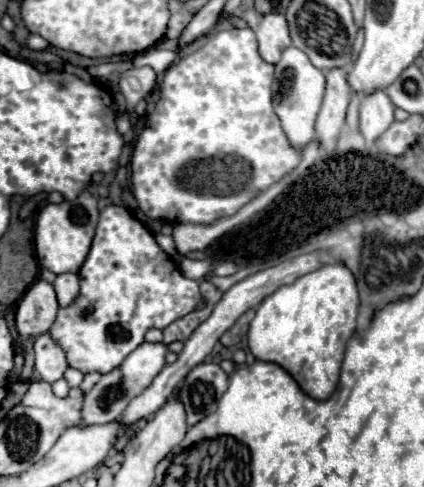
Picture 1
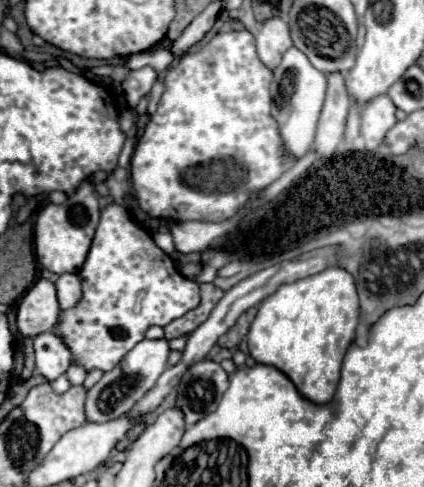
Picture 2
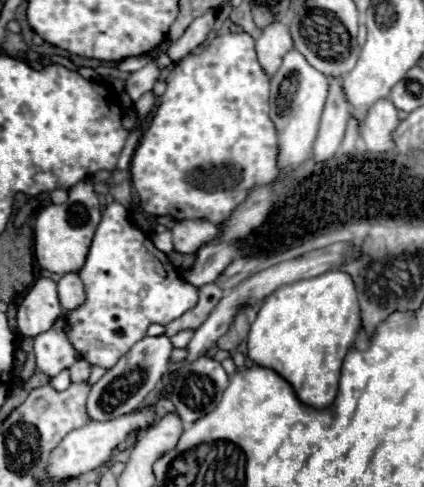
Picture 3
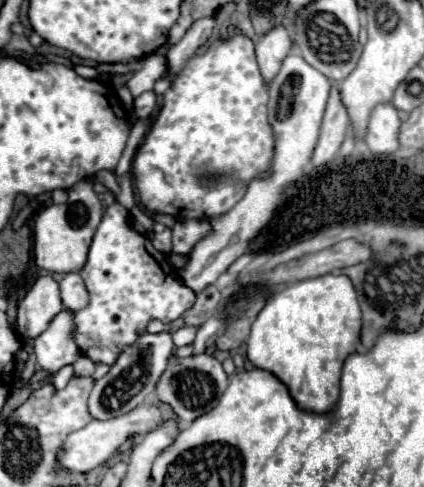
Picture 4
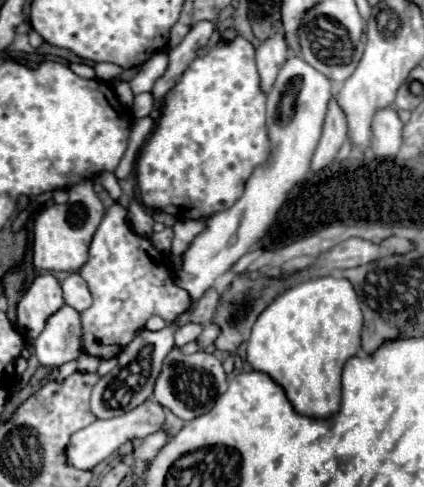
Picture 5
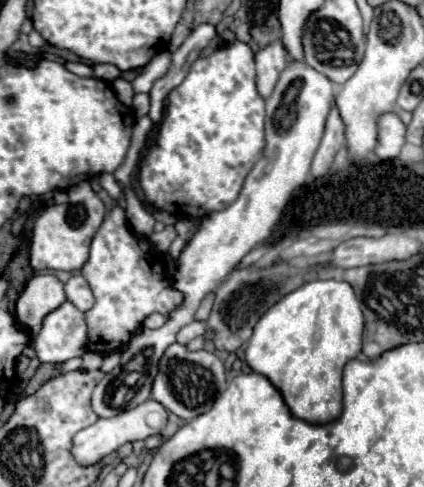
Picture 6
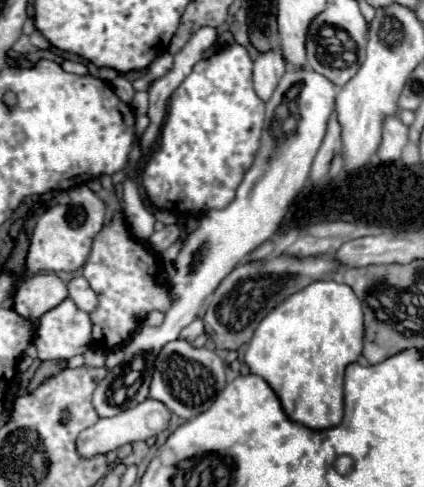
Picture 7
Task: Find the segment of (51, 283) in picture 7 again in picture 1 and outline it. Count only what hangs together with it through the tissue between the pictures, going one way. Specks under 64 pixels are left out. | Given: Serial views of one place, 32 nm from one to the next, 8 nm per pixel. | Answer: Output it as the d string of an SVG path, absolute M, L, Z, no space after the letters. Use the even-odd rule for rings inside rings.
M36 280L16 308L16 330L20 338L46 334L56 320L56 312L58 300L52 284Z

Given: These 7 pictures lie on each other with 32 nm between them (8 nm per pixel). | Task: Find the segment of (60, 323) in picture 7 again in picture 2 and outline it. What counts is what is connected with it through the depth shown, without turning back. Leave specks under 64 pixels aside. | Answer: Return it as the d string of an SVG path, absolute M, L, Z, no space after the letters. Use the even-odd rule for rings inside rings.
M44 332L34 338L36 350L36 372L42 374L48 382L54 382L60 374L70 368L70 352L64 346L62 338L52 332Z

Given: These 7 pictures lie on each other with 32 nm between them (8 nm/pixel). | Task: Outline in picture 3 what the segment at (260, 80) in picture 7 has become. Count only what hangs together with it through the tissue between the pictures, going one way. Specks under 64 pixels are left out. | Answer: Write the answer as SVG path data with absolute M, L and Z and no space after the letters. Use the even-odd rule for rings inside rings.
M272 22L266 28L262 28L258 40L256 40L256 54L262 64L262 68L272 76L280 68L280 60L284 54L294 48L290 30L284 22Z

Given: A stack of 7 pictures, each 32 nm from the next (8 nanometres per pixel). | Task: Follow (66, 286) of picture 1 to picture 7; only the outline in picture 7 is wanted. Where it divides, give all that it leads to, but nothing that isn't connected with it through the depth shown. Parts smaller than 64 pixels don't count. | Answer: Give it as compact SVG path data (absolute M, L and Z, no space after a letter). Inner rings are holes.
M76 276L68 282L68 298L72 298L74 304L84 312L92 312L98 304L96 294L92 292L90 284L82 276Z

